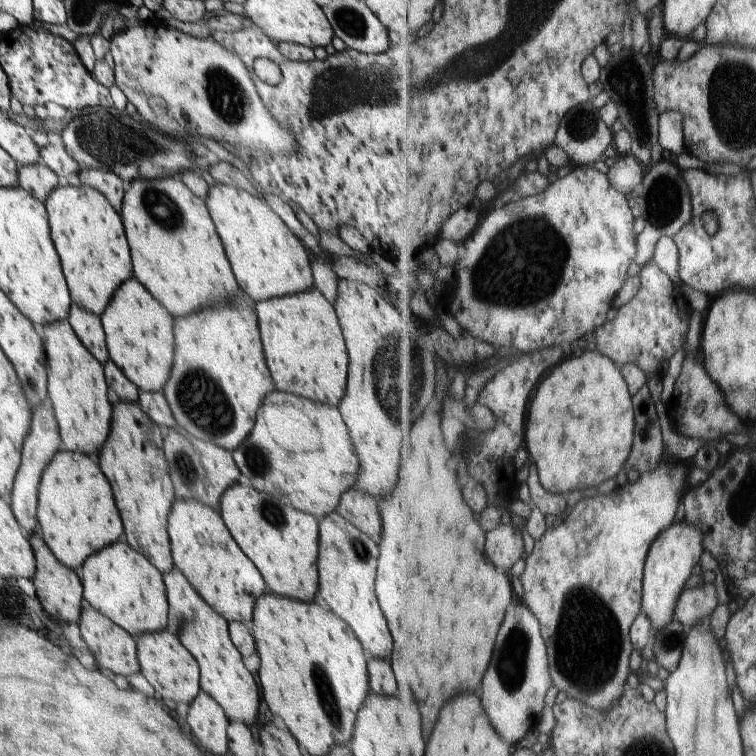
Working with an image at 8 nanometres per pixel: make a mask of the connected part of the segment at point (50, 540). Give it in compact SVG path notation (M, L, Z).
M61 449L48 463L38 487L38 529L52 554L72 570L94 552L114 544L124 532L112 486L95 455Z

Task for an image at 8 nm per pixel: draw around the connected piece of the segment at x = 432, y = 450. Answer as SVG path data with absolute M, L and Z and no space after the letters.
M438 412L426 414L424 420L418 422L418 428L414 428L412 476L410 462L404 462L404 476L398 476L398 486L392 498L382 502L382 542L376 572L376 598L394 638L390 664L397 685L412 686L416 690L424 712L428 740L434 736L442 708L452 696L468 690L481 690L494 660L500 628L514 602L512 578L500 572L486 556L488 534L476 520L476 512L466 502L458 472L450 468L454 454L448 448L442 430L442 416Z

